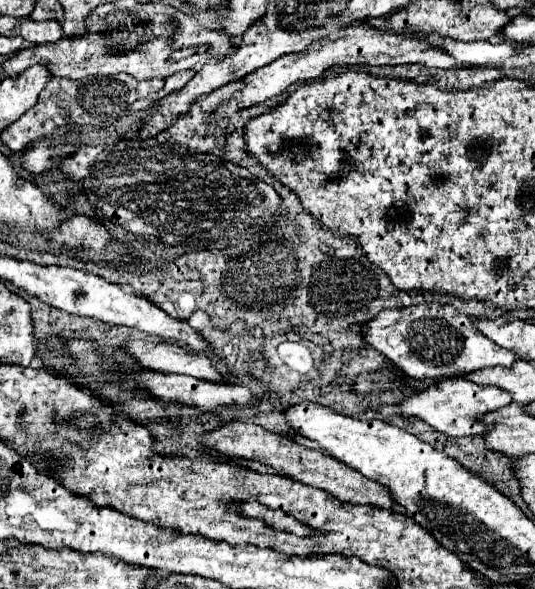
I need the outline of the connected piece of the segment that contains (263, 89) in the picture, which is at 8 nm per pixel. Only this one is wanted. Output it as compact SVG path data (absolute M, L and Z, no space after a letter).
M357 24L349 26L343 30L331 32L327 38L319 40L319 46L311 46L303 52L297 54L285 54L277 58L275 62L247 74L243 78L243 88L233 94L233 98L221 102L215 112L211 114L209 122L221 120L221 118L231 118L239 110L251 108L255 104L261 104L265 100L271 100L273 96L283 94L291 84L295 82L309 82L321 78L321 74L327 68L333 66L357 66L357 64L367 64L367 66L397 66L397 64L423 64L429 68L467 68L463 62L457 62L451 58L443 48L439 46L429 46L427 42L421 42L419 38L407 38L407 36L395 36L395 34L385 34L385 32L371 32L371 24Z

